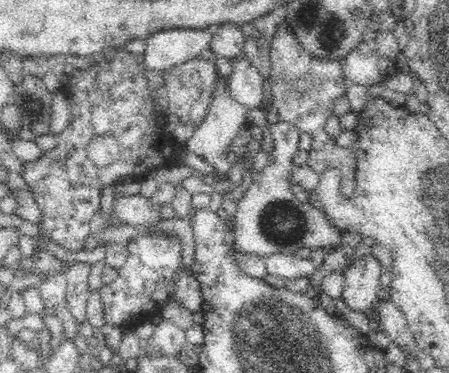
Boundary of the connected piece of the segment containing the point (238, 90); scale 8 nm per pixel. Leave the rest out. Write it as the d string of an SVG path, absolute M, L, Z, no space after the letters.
M243 55L230 61L232 72L227 79L227 86L231 97L247 109L261 108L262 102L264 102L262 74Z

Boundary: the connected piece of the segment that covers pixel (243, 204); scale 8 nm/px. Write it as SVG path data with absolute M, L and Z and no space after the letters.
M274 122L270 127L275 149L269 156L266 168L253 175L253 183L236 202L234 244L231 249L260 258L280 253L294 255L300 247L321 248L325 251L336 249L343 243L343 233L330 222L324 210L302 203L290 188L291 170L294 167L292 158L300 151L298 143L301 130L289 122Z

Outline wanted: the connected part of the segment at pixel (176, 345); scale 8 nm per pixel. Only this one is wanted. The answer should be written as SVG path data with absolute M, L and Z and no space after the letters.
M164 319L154 330L154 336L143 342L144 354L150 355L177 355L186 341L187 332L176 327L170 320Z

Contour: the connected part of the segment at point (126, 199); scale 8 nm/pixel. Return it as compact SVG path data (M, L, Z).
M140 193L132 194L132 196L116 194L113 210L122 222L134 227L158 224L165 220L160 211L154 209L152 203Z

